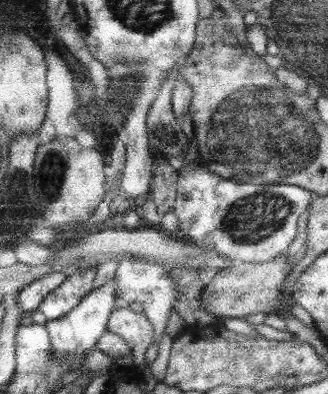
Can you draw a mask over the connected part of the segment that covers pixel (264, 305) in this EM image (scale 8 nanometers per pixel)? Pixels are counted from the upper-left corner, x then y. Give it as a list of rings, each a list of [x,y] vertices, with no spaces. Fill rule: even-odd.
[[[281,254],[262,263],[244,263],[234,260],[228,266],[216,271],[215,276],[203,285],[200,291],[200,308],[218,320],[224,318],[244,318],[254,313],[275,313],[279,306],[282,287],[292,262]]]

